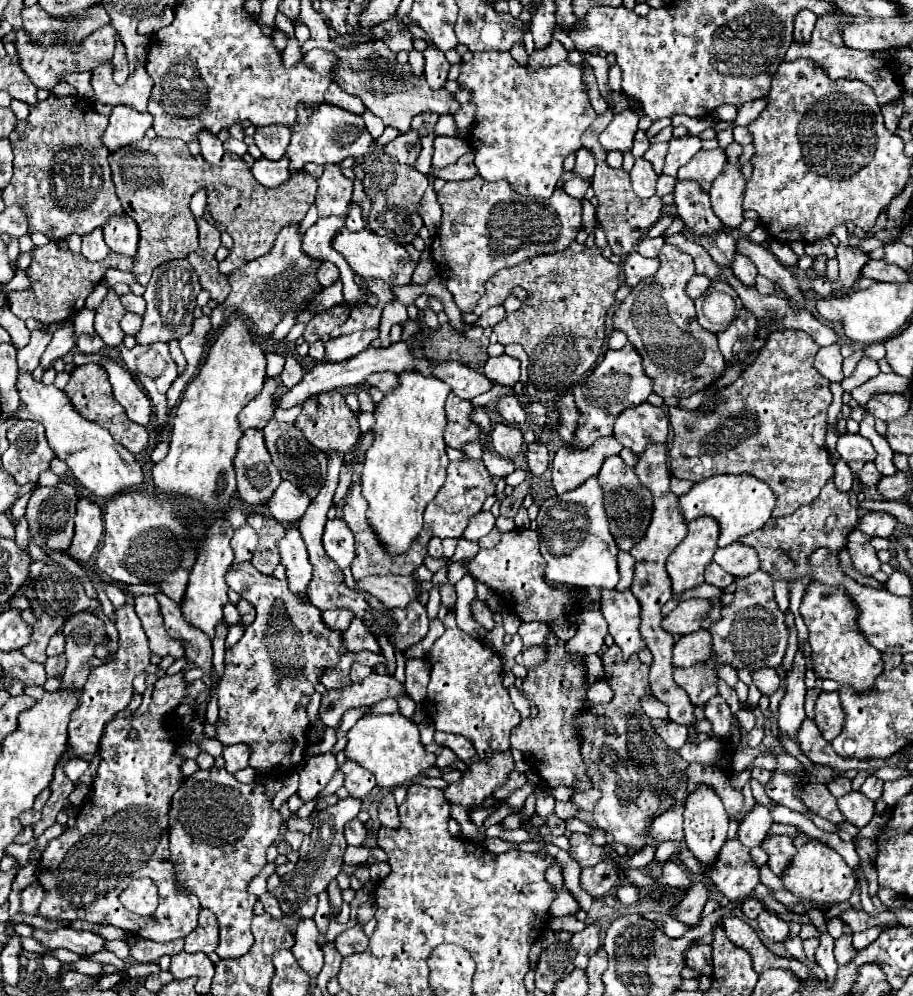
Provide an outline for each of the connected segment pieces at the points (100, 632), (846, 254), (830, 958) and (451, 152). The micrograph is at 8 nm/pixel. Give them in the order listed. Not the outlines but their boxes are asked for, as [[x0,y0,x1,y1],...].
[[62,612,108,692],[836,244,870,290],[816,932,838,980],[434,136,468,168]]

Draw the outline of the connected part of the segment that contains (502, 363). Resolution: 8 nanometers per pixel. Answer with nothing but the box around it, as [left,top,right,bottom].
[484,354,520,388]

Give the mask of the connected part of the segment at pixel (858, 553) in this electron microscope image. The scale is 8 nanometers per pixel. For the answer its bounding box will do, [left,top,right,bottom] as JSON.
[848,544,880,576]

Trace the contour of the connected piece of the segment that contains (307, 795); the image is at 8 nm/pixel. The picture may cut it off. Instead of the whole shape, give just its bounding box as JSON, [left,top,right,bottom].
[296,752,338,802]

